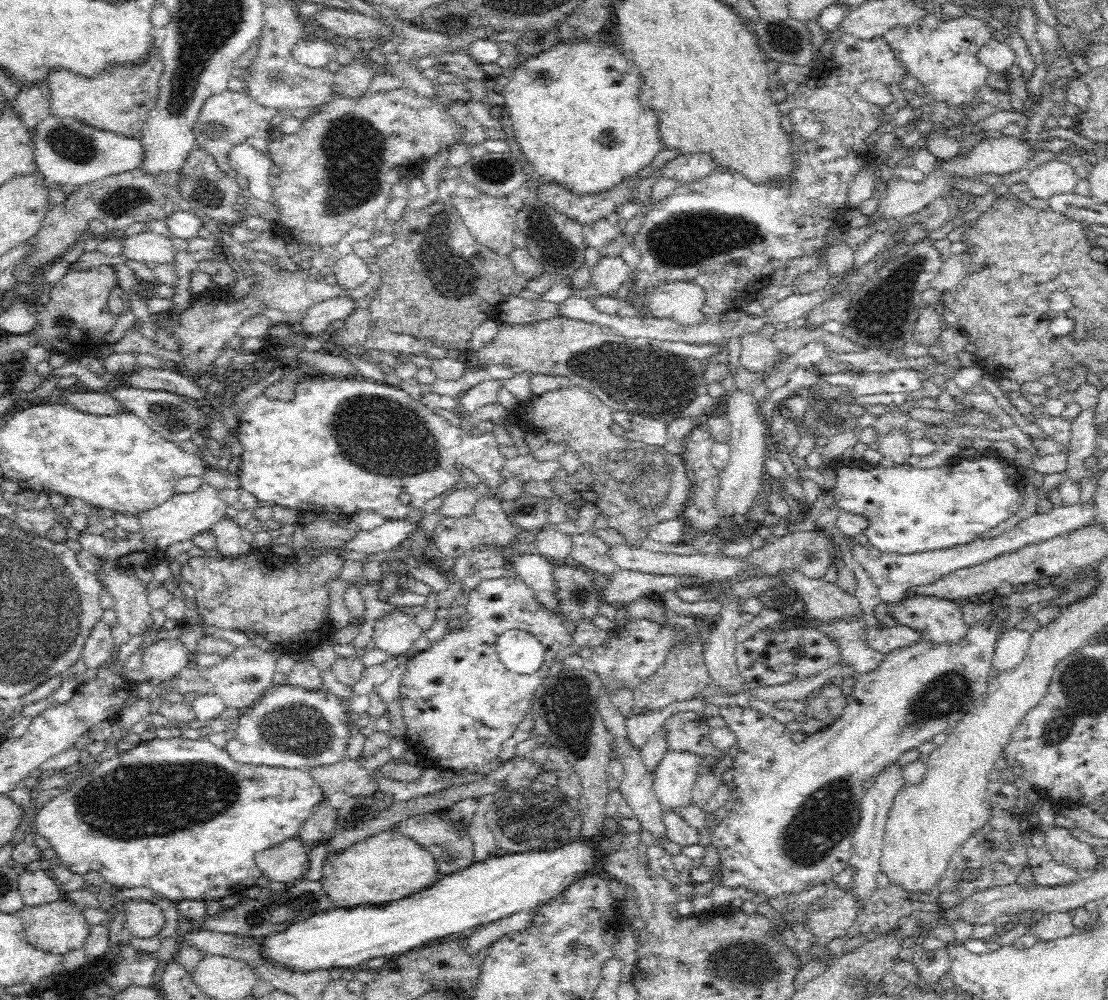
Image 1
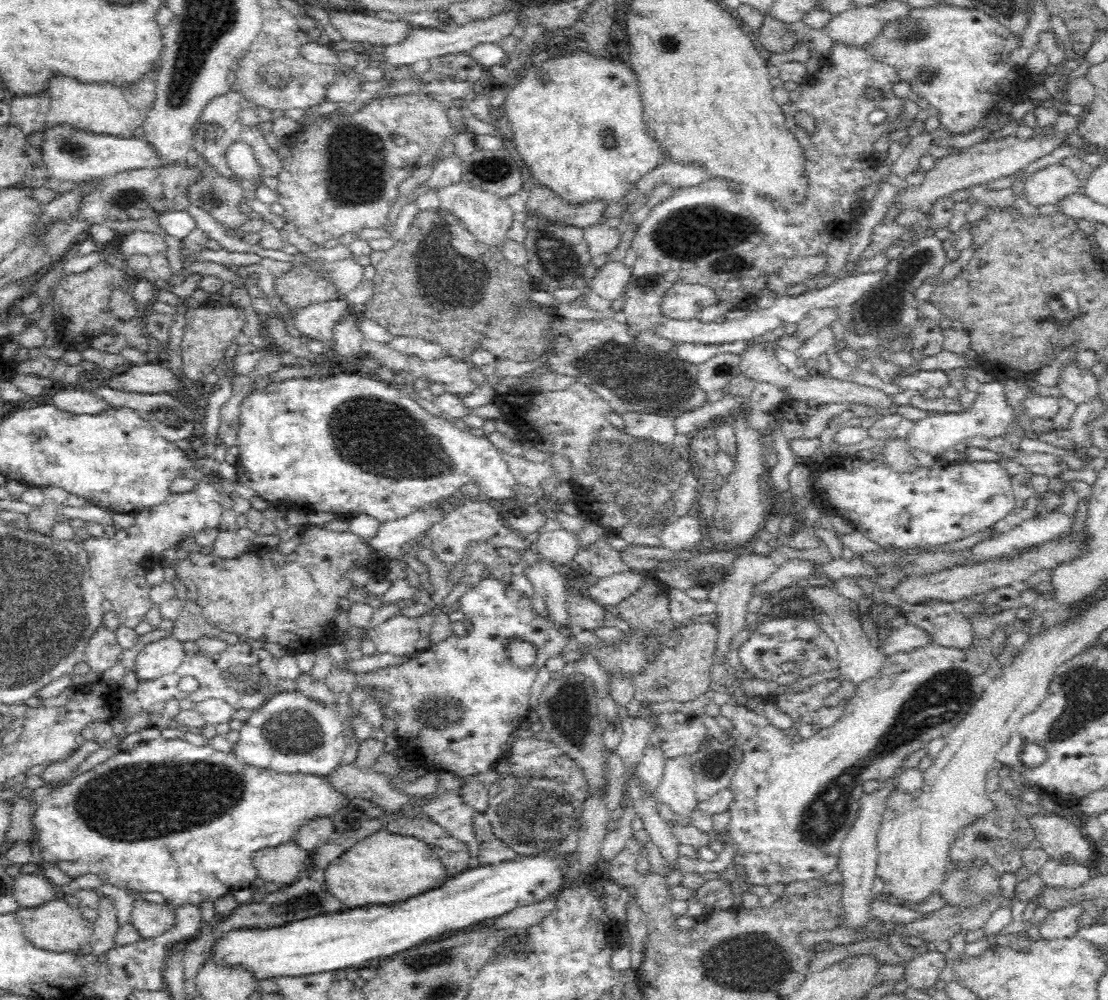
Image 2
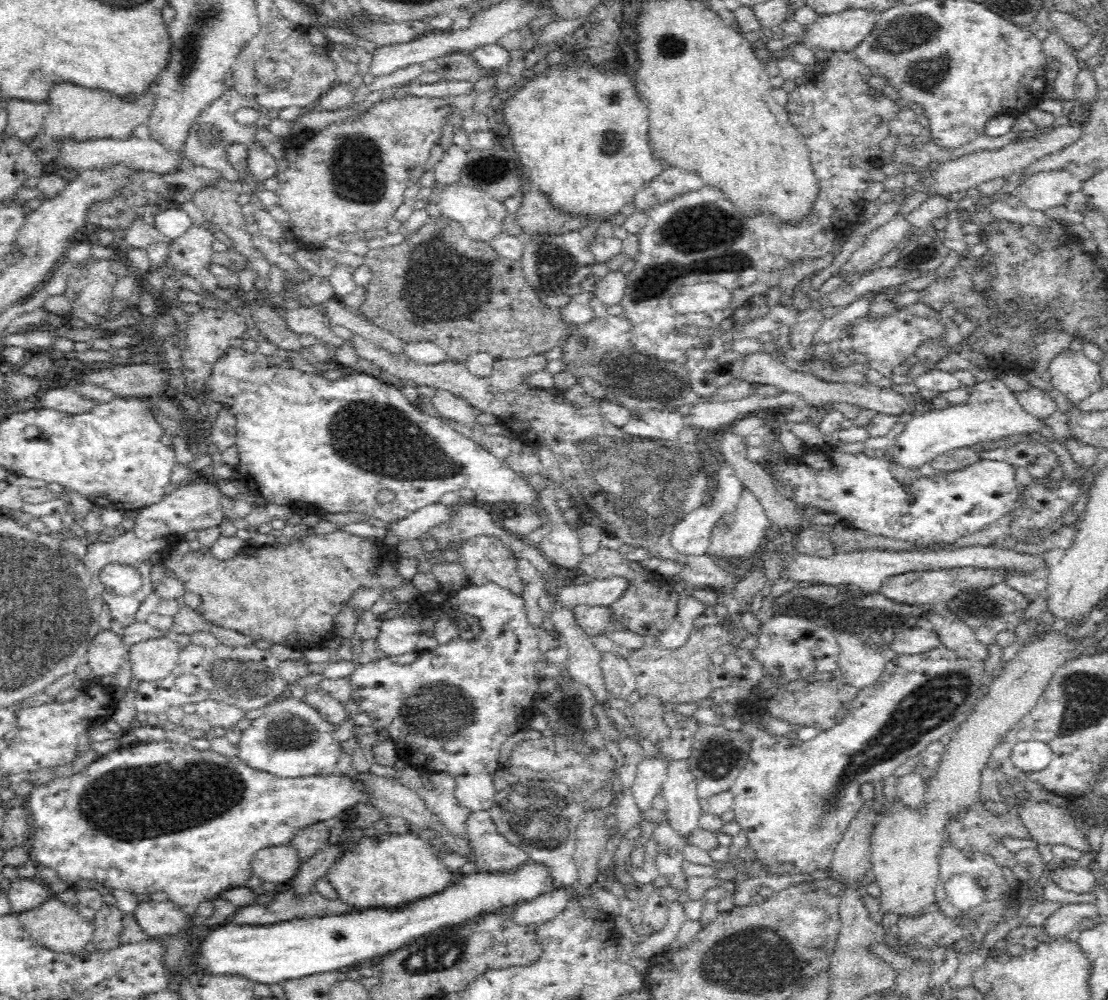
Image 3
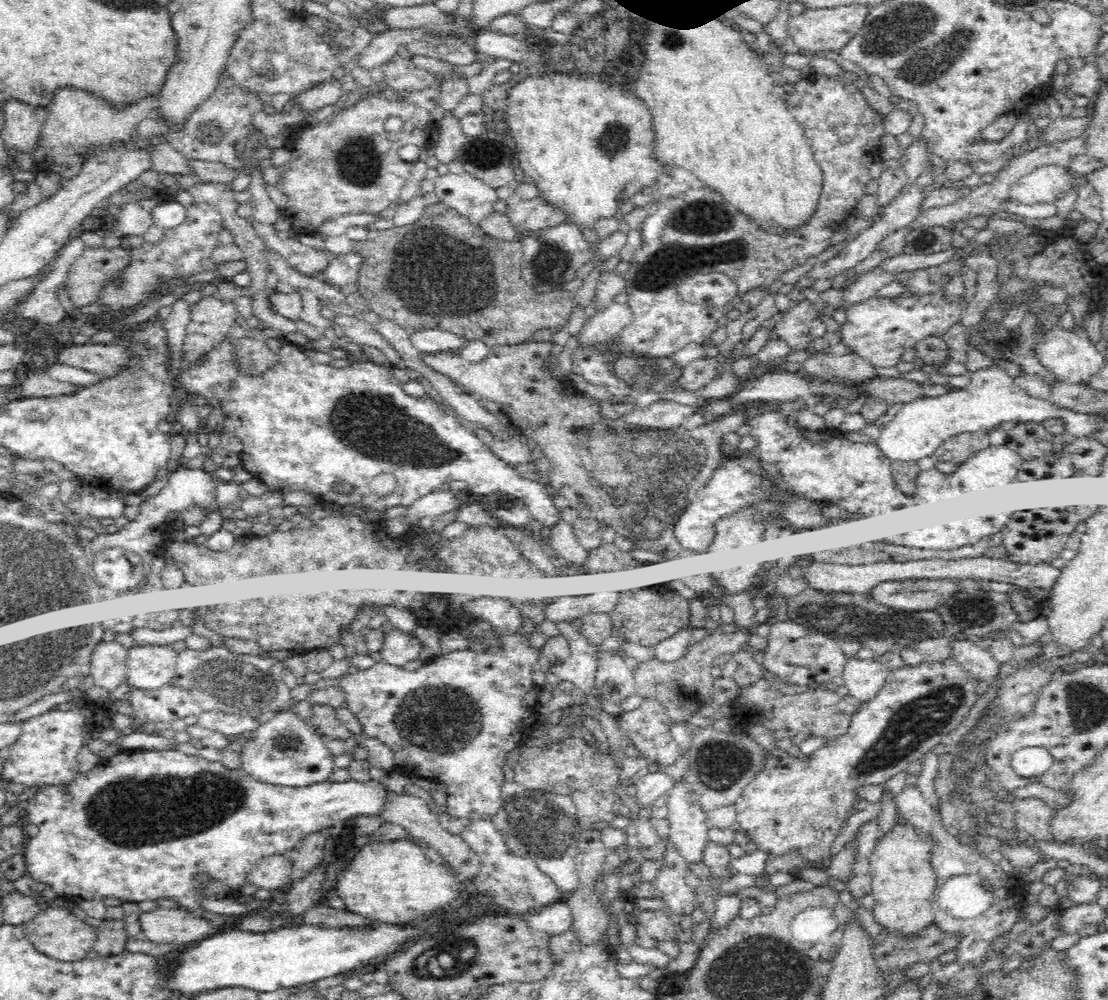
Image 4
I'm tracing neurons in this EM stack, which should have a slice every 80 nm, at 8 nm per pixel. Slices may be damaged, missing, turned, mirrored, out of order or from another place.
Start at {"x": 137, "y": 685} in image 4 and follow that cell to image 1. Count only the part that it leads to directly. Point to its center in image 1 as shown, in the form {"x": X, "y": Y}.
{"x": 165, "y": 658}

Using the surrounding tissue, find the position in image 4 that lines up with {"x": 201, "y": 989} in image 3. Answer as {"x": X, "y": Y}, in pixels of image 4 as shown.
{"x": 202, "y": 997}

